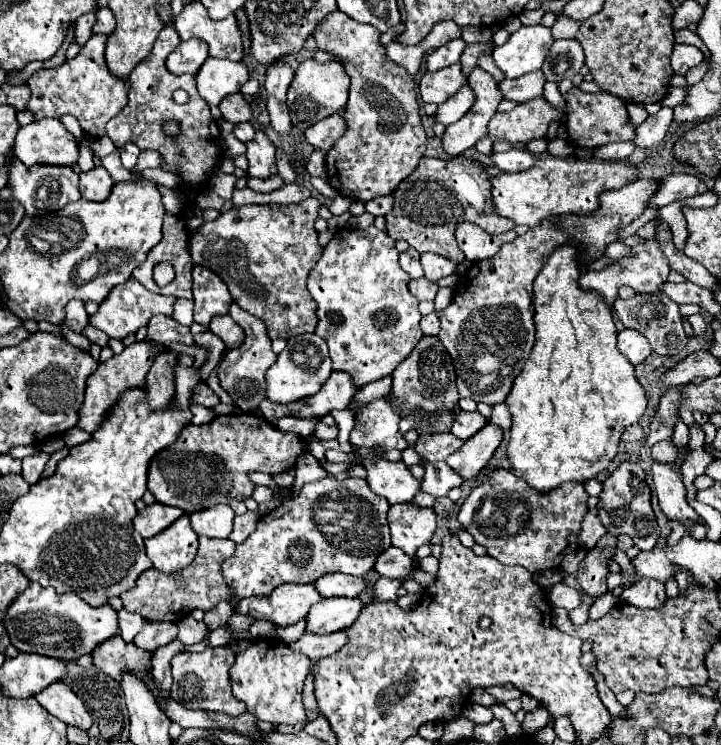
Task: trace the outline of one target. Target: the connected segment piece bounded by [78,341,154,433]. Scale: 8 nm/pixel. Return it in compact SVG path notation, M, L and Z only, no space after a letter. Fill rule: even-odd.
M144 341L144 343L134 343L134 345L126 347L120 355L114 355L112 359L100 363L96 373L88 379L84 403L82 403L82 409L80 409L78 427L88 431L88 433L94 433L104 423L110 409L116 405L116 401L120 399L120 395L124 391L136 389L136 387L138 389L146 387L146 373L152 367L152 359L154 359L154 347L148 341Z

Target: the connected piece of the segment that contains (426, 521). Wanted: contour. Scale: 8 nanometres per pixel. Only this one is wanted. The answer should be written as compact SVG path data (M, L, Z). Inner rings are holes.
M412 503L392 505L388 511L392 545L414 557L416 549L428 543L436 531L434 509L420 509Z

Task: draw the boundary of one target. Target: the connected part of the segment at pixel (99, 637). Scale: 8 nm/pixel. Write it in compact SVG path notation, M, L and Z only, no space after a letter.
M30 583L28 589L10 605L6 613L6 629L18 651L38 653L62 661L76 661L78 657L92 653L96 645L102 645L120 633L118 615L110 603L92 607L76 593L58 595L52 587L40 589L36 583Z

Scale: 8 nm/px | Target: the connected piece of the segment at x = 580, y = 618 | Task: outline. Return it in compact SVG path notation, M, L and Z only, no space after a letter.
M582 595L582 605L580 605L578 609L572 609L572 611L570 611L570 621L572 621L574 625L582 625L582 623L586 623L586 621L588 621L588 609L590 609L592 603L594 603L592 597Z

